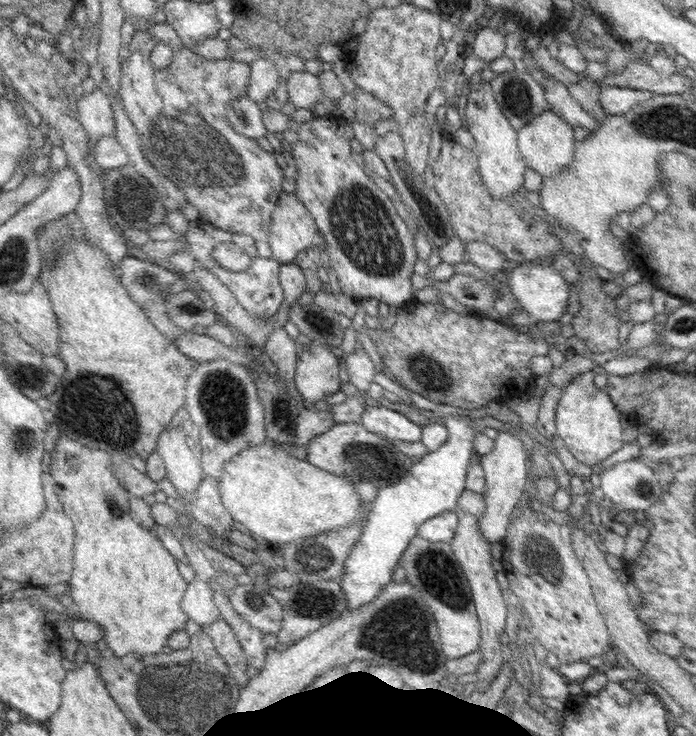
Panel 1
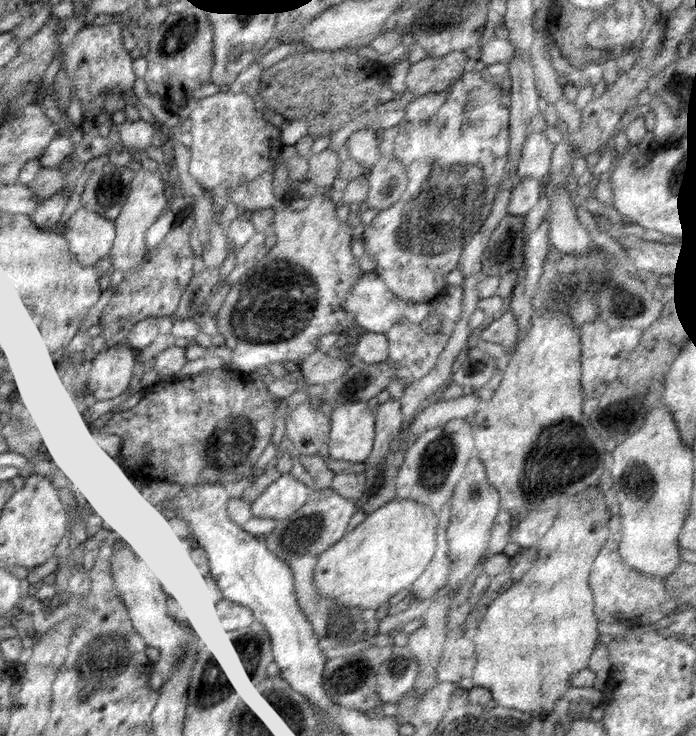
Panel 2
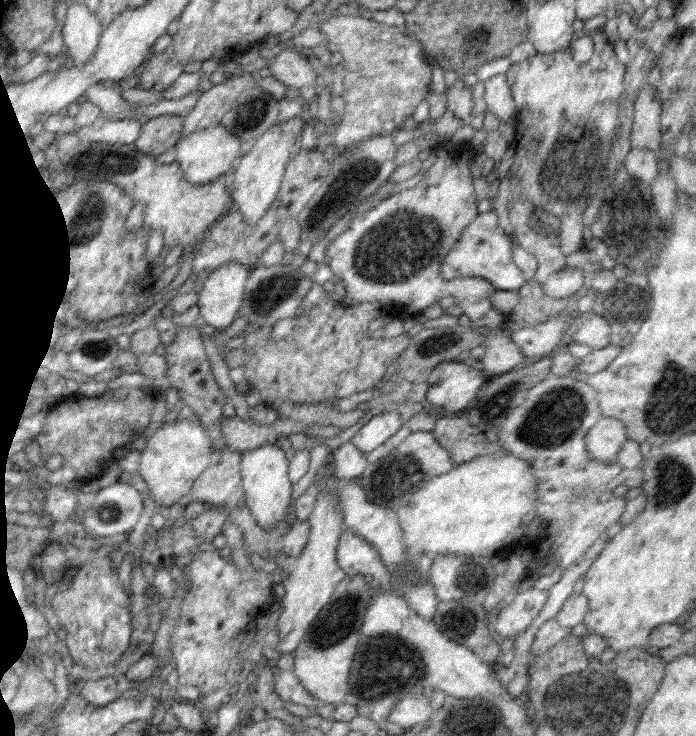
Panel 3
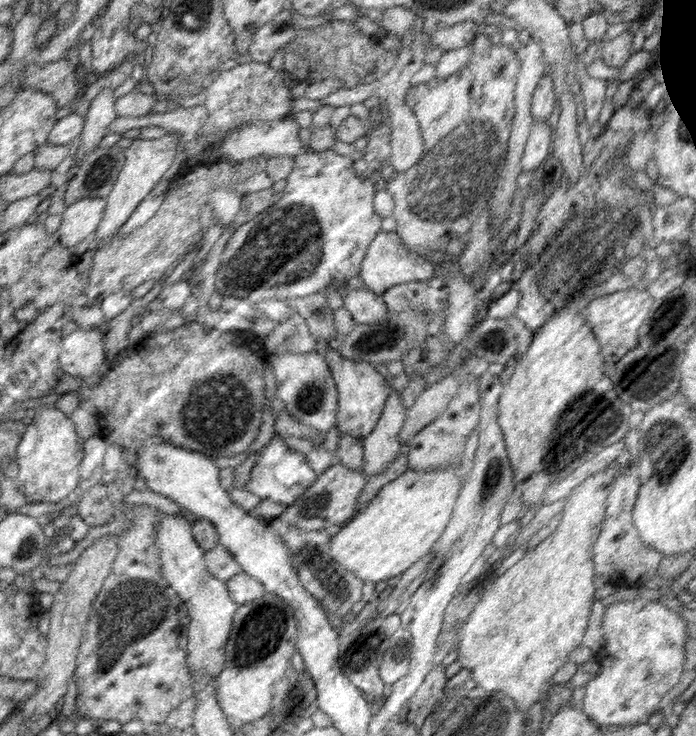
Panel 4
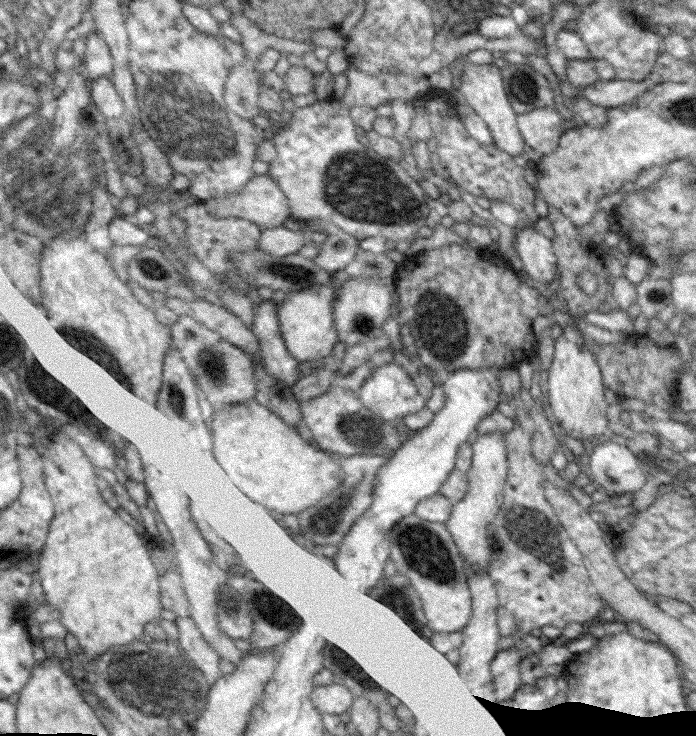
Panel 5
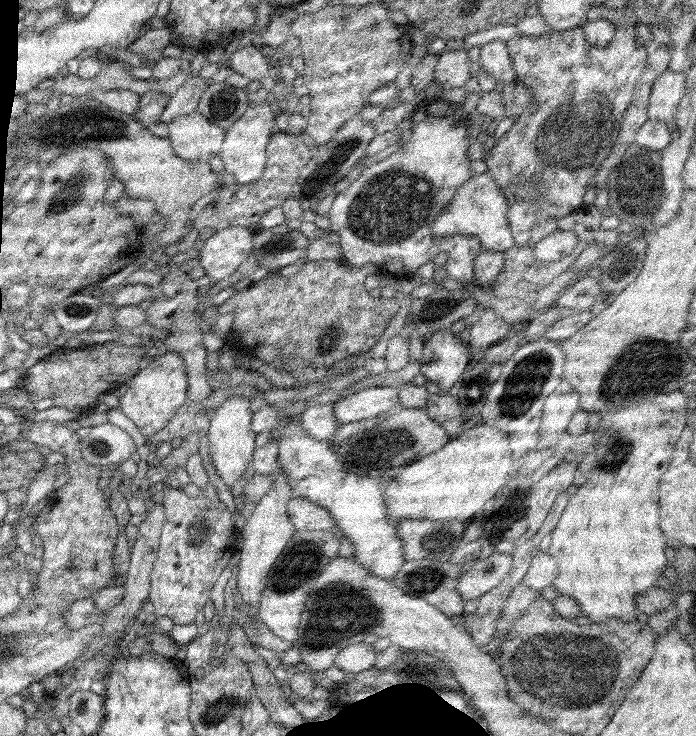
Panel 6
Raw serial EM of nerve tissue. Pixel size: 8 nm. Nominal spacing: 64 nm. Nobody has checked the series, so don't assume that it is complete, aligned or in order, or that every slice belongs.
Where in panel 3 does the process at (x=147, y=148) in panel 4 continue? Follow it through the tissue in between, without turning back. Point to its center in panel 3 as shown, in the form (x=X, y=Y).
(x=260, y=171)

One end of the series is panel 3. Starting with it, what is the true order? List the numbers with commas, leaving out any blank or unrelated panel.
3, 6, 1, 2, 5, 4

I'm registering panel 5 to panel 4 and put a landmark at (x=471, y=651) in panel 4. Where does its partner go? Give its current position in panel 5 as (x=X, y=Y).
(x=151, y=608)

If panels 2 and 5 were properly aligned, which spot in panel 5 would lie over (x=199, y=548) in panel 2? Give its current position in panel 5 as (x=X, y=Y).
(x=465, y=441)

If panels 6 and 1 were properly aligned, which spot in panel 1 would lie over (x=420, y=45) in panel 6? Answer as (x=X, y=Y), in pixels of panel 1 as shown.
(x=336, y=60)

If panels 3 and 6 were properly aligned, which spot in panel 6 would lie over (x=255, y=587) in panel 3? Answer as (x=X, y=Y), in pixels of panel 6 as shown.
(x=219, y=529)

